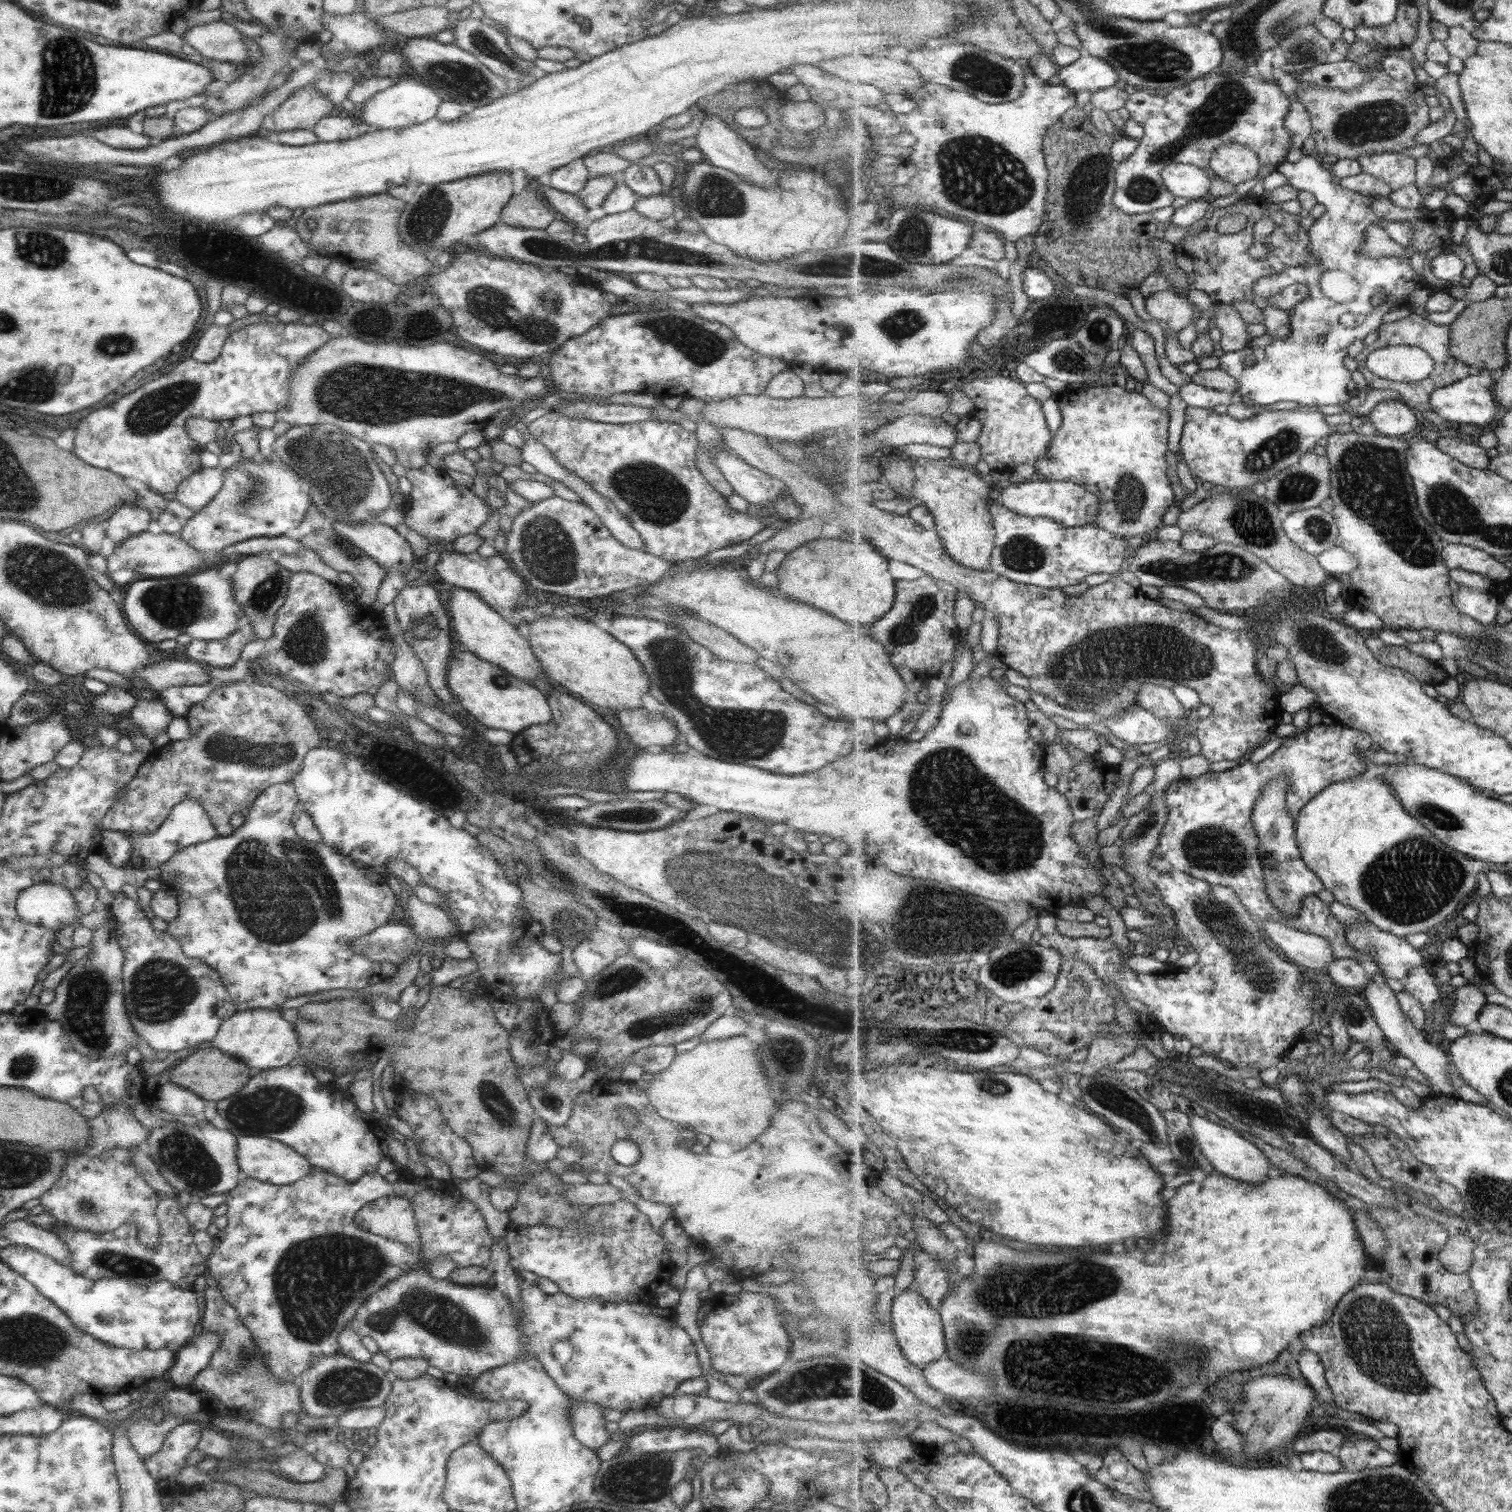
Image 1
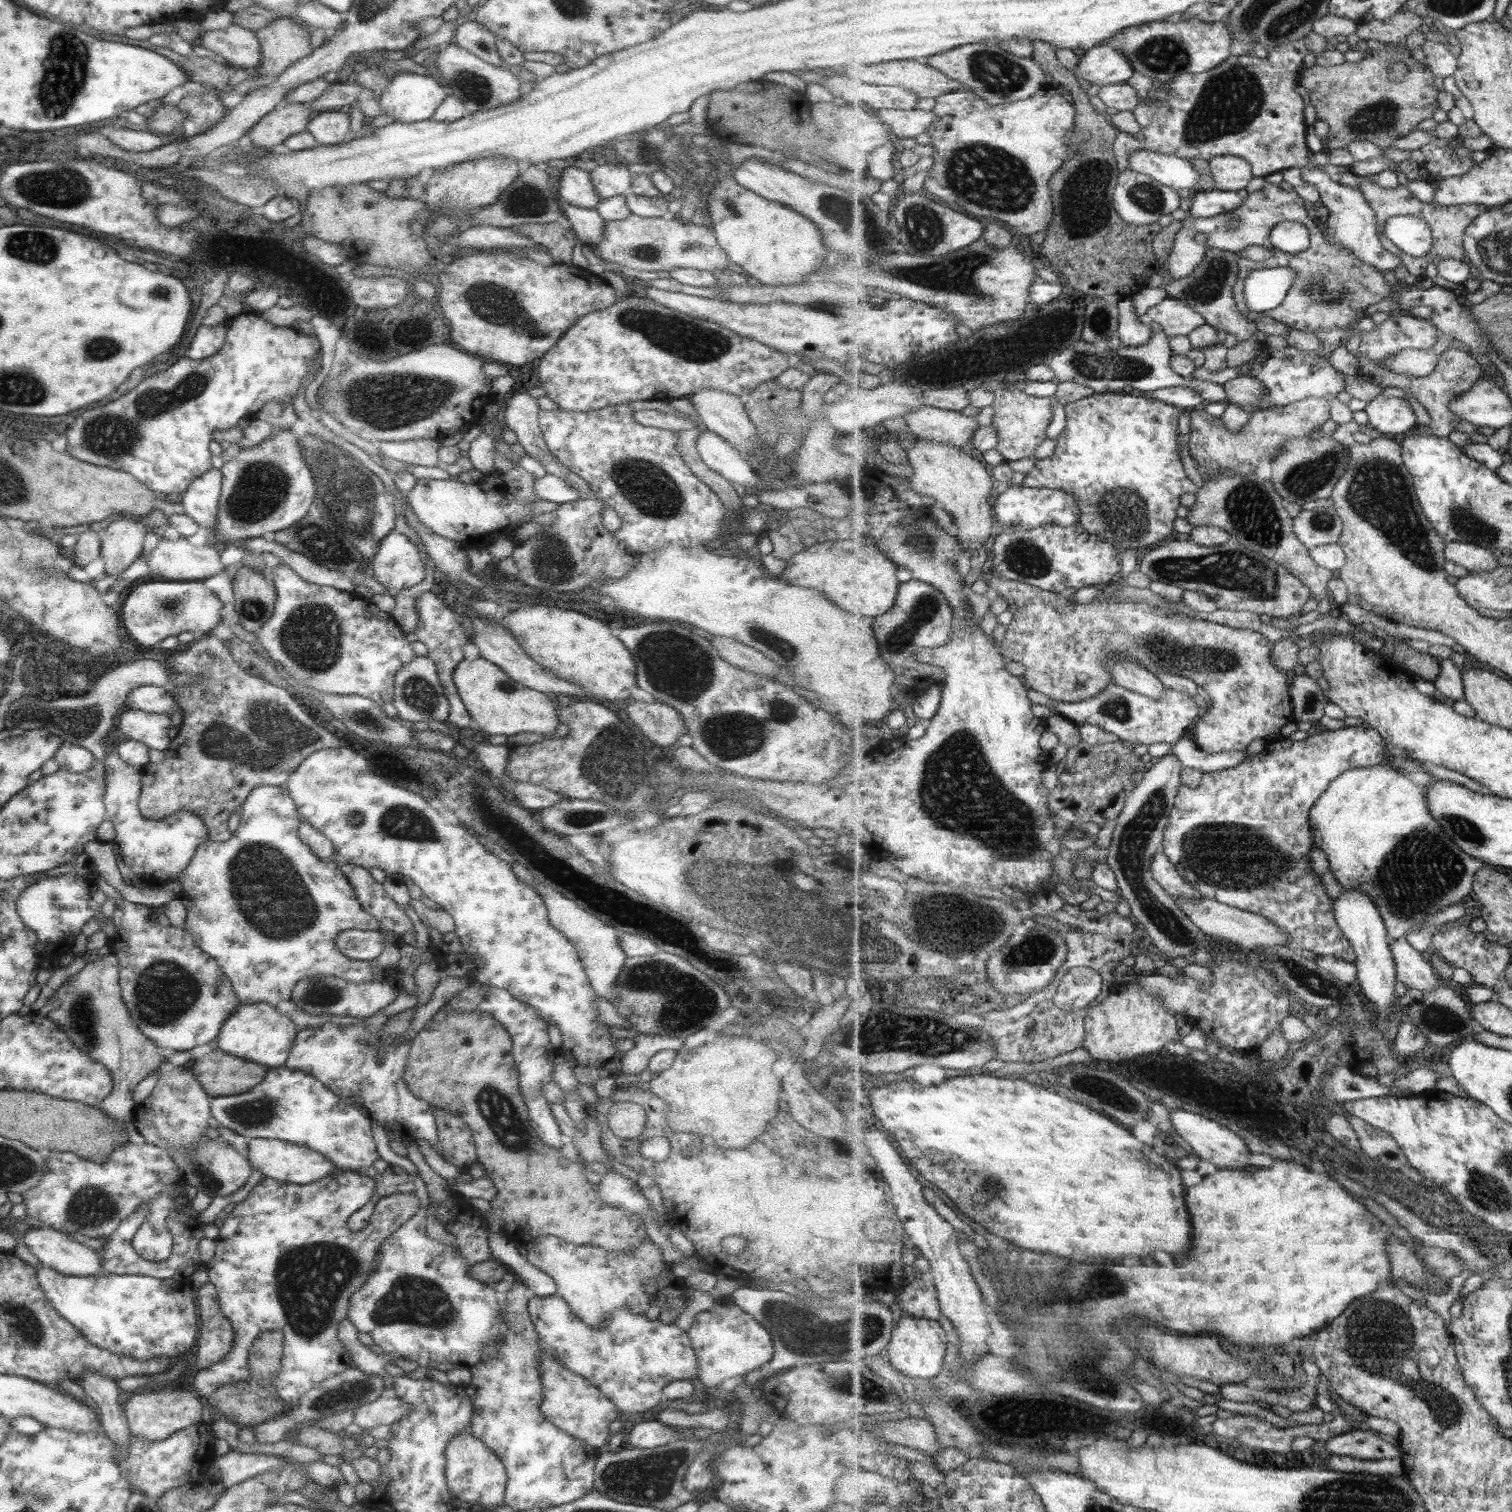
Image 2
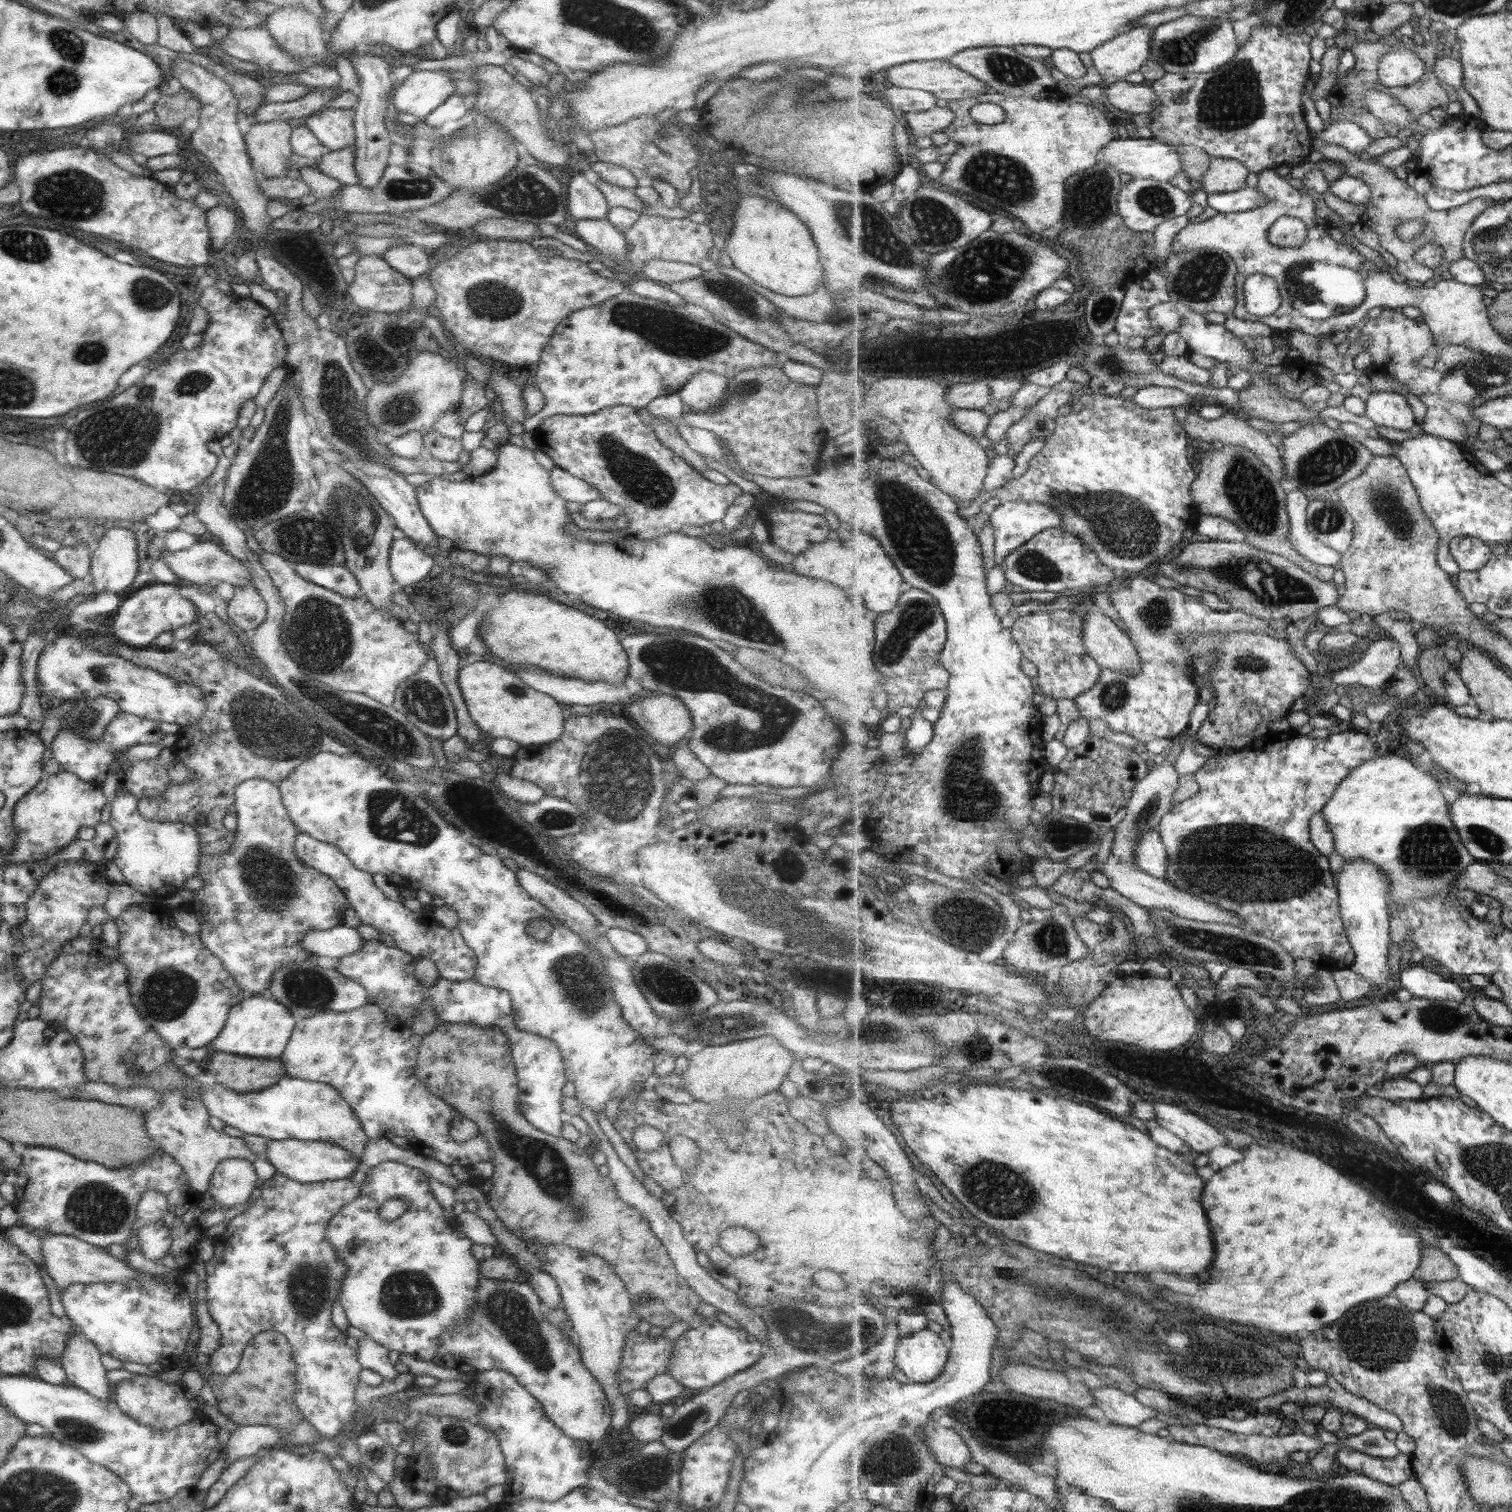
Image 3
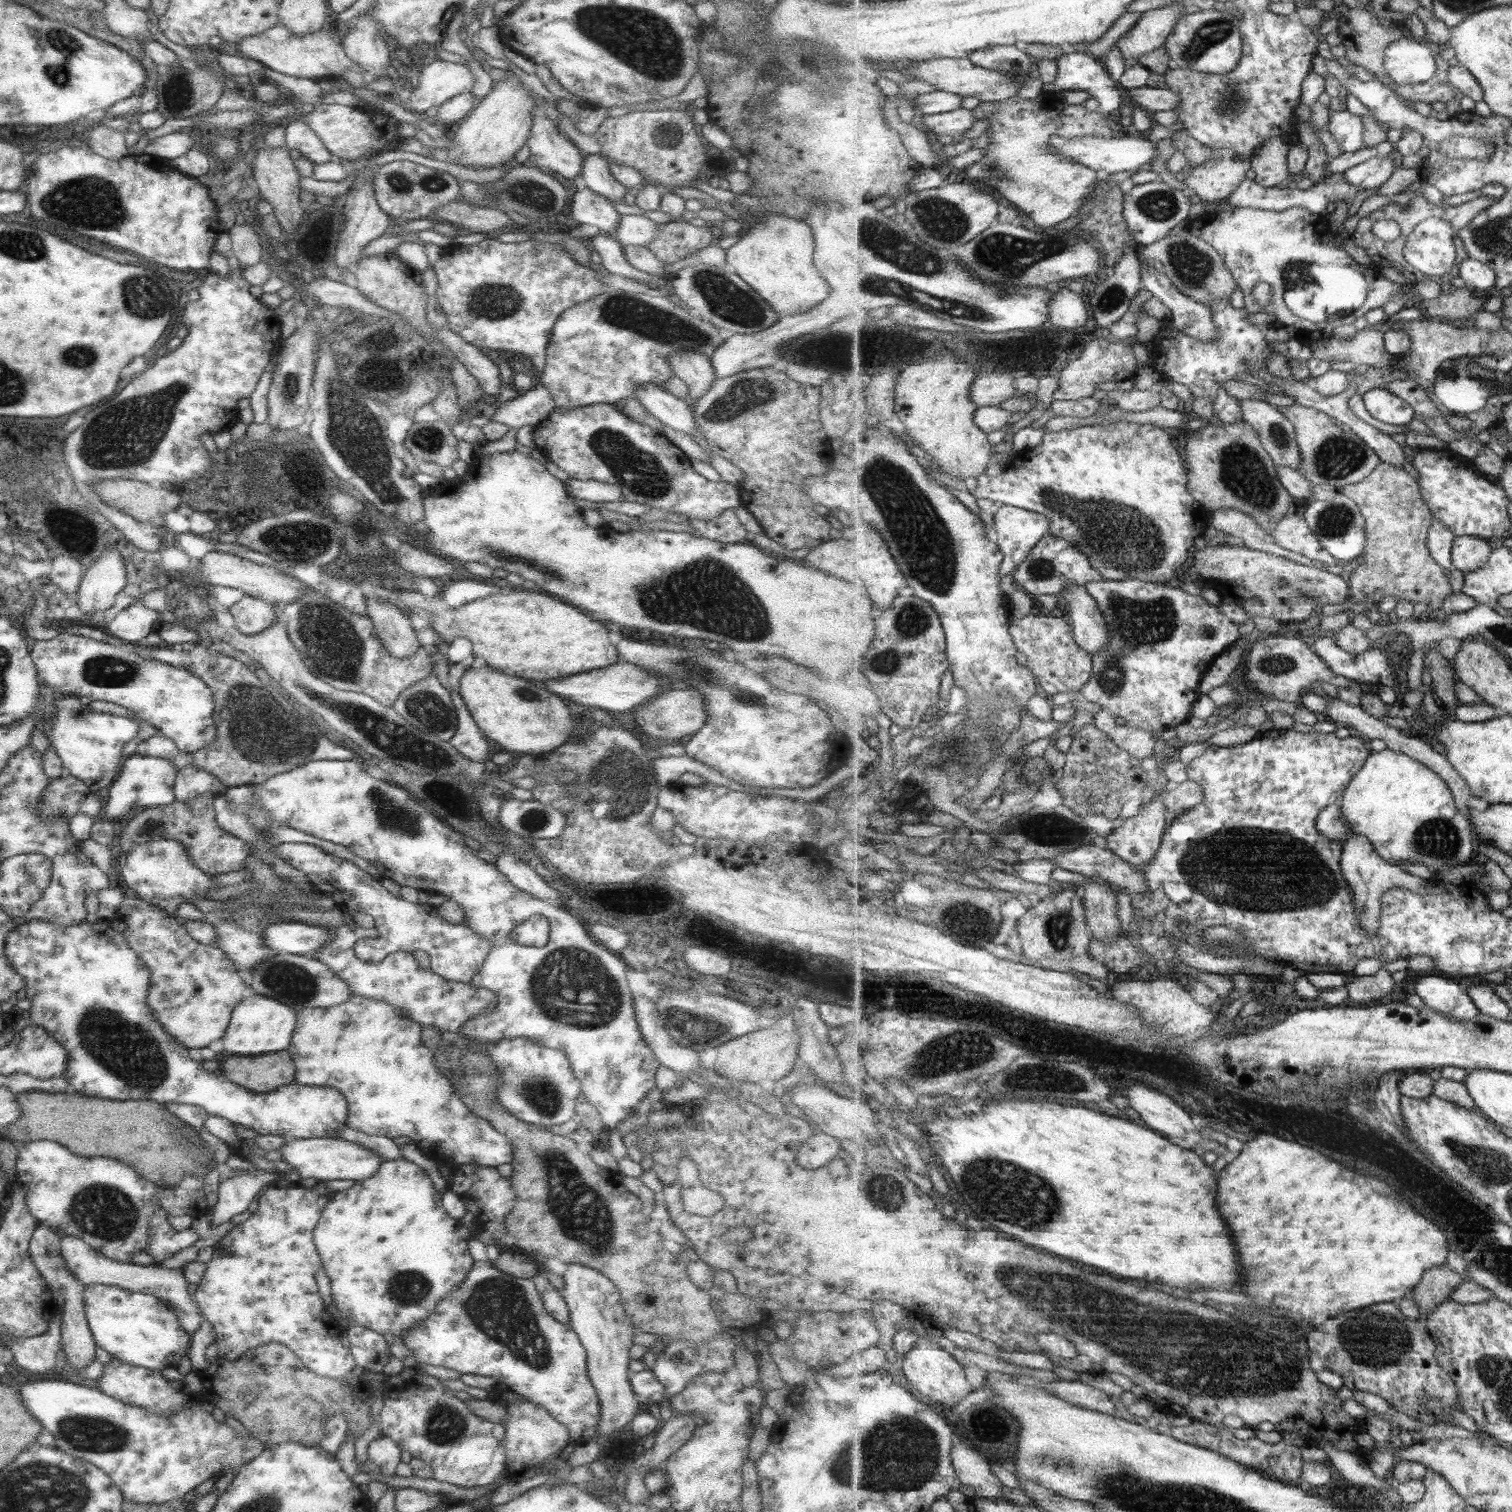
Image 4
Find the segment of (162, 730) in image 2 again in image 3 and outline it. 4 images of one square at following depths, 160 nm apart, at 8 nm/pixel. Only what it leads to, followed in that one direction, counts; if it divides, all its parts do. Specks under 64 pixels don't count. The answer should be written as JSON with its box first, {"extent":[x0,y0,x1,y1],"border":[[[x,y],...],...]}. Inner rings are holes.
{"extent":[51,711,163,786],"border":[[[119,711],[105,727],[102,738],[96,742],[83,740],[78,735],[73,735],[71,731],[59,729],[57,735],[52,739],[51,758],[59,764],[61,771],[70,772],[83,782],[99,786],[108,773],[107,770],[109,770],[109,763],[113,760],[113,754],[125,750],[128,746],[155,744],[163,738],[163,735],[163,732],[159,730],[159,722]]]}

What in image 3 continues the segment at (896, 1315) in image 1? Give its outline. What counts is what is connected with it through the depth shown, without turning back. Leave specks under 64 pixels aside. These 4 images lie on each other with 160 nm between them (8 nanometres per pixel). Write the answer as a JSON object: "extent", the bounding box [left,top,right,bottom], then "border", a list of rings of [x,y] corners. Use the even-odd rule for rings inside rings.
{"extent":[895,1328,949,1384],"border":[[[927,1328],[900,1338],[895,1362],[898,1368],[910,1378],[910,1382],[929,1384],[935,1382],[935,1379],[944,1371],[949,1357],[948,1343],[941,1340],[937,1331]]]}

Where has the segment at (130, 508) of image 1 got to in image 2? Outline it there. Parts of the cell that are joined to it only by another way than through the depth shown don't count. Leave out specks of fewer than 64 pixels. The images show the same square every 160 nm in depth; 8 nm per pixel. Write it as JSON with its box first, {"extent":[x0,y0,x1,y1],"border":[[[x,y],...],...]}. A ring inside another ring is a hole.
{"extent":[99,517,145,576],"border":[[[121,517],[99,530],[103,576],[117,576],[141,553],[145,525],[133,518]]]}

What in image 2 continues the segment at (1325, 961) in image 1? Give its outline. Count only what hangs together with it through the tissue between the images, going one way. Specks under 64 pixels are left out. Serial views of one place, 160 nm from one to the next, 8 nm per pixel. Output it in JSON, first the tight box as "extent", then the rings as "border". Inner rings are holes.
{"extent":[1175,897,1289,950],"border":[[[1205,897],[1192,898],[1191,901],[1175,898],[1175,902],[1203,933],[1219,940],[1227,940],[1227,942],[1231,942],[1243,950],[1279,947],[1279,945],[1287,945],[1289,943],[1289,934],[1285,934],[1285,930],[1281,926],[1277,926],[1271,920],[1267,920],[1265,916]]]}

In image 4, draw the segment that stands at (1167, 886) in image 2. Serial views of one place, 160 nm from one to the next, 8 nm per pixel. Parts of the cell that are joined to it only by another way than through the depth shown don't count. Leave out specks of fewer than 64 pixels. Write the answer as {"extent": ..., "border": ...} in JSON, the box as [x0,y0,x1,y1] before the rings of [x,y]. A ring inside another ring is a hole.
{"extent":[1105,794,1170,868],"border":[[[1160,794],[1156,798],[1143,802],[1138,815],[1125,819],[1123,825],[1111,829],[1105,836],[1108,848],[1137,868],[1145,868],[1152,864],[1160,852],[1165,830],[1170,823],[1170,817],[1163,815],[1163,808],[1167,810],[1163,800],[1164,795]]]}

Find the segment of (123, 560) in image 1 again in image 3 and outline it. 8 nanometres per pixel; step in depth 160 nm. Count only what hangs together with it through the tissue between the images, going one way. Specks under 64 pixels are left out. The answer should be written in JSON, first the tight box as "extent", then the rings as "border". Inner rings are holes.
{"extent":[161,541,251,588],"border":[[[210,541],[196,542],[185,550],[176,550],[169,552],[162,550],[161,559],[164,561],[165,566],[181,580],[191,582],[191,584],[207,584],[209,588],[214,588],[219,584],[229,584],[233,587],[243,588],[243,586],[251,586],[251,577],[240,560],[225,552],[217,544]]]}

